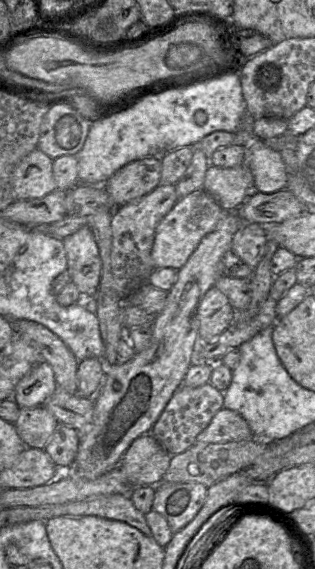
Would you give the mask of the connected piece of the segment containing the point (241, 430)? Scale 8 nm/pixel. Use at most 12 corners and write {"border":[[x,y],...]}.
{"border":[[222,408],[197,443],[253,438],[239,413]]}

